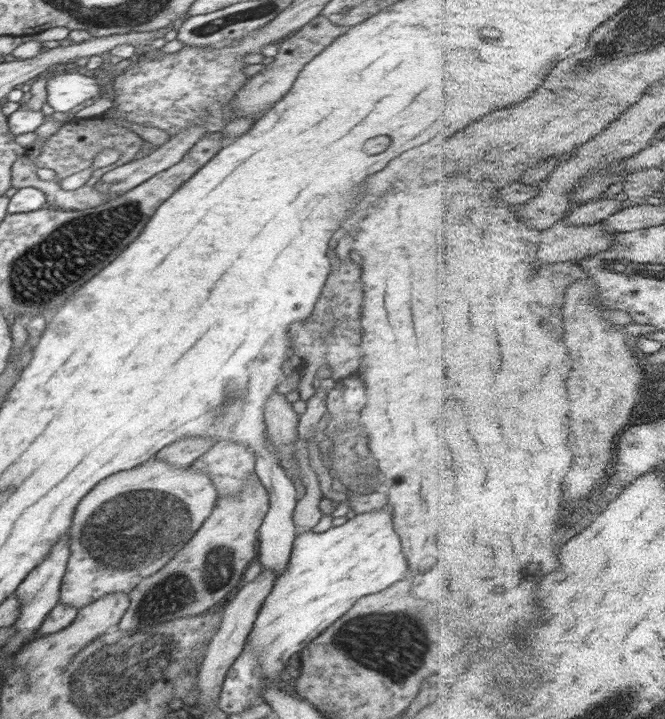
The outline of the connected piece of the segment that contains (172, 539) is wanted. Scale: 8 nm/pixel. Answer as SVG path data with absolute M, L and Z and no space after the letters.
M147 460L140 466L135 466L122 472L117 472L103 481L100 481L83 499L78 503L75 513L73 514L73 526L68 532L70 558L67 564L66 572L61 580L59 602L66 606L82 609L88 606L91 602L104 598L107 594L113 592L129 593L141 580L147 576L158 572L173 558L175 553L179 551L185 544L188 544L189 539L199 530L201 524L211 515L212 509L218 499L217 490L210 480L206 480L204 474L196 474L196 470L184 470L184 468L174 468L169 462L164 460Z

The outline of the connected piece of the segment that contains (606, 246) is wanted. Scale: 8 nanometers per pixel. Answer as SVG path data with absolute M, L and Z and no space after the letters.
M562 220L552 228L543 230L538 264L548 262L583 263L588 256L610 250L615 234L603 222L578 226Z

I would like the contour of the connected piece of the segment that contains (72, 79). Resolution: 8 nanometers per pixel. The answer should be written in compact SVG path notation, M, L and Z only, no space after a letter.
M78 70L74 73L50 75L47 82L47 103L55 112L68 112L88 99L104 94L104 80L99 75Z

